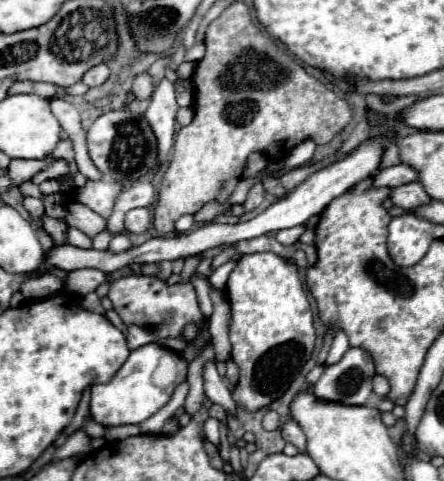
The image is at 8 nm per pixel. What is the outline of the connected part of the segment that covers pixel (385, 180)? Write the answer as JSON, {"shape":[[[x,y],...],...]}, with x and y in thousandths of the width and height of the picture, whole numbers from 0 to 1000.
{"shape":[[[919,341],[878,345],[878,349],[856,353],[838,366],[842,387],[874,387],[874,391],[892,391],[892,387],[905,387],[905,383],[937,378],[937,370],[941,370],[941,353],[932,353]]]}

